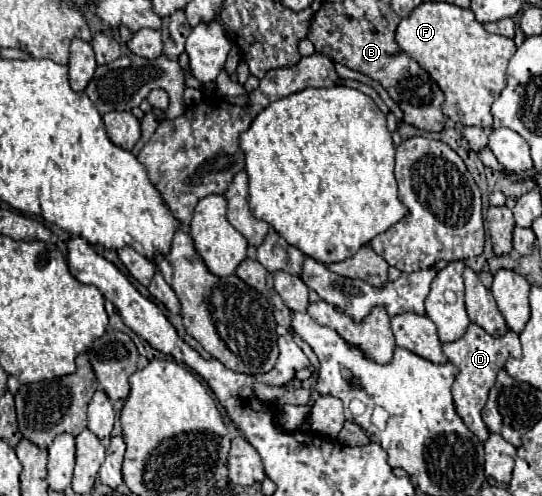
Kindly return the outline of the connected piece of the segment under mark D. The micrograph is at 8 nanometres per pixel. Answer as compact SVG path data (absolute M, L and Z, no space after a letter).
M471 323L467 333L461 339L457 339L453 343L443 343L443 353L459 369L459 375L455 377L455 383L451 389L455 411L463 419L463 423L485 443L491 433L485 427L485 423L481 421L481 409L485 407L489 389L495 385L497 373L505 367L505 361L509 357L521 357L519 335L513 331L507 331L503 337L491 337L479 325Z

